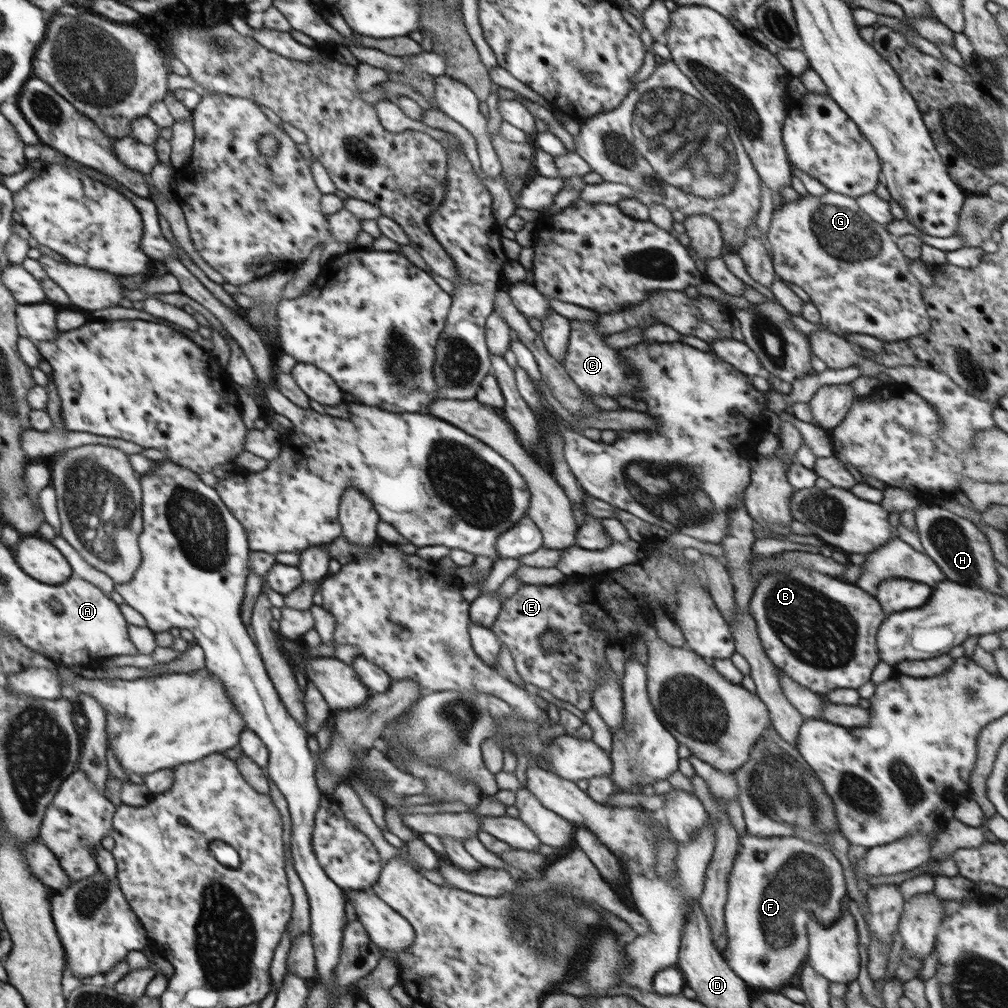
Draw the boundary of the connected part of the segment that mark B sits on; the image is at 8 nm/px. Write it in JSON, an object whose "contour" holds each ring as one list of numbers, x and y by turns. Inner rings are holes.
{"contour":[[800,567,784,573,766,573,760,577,752,595,749,612,757,626,763,649,774,666,781,668,794,682,810,688,812,692,826,694,836,688,857,690,871,681,872,672,880,657,877,651,877,632,886,613,880,603,868,592,855,584,846,584,840,578]]}

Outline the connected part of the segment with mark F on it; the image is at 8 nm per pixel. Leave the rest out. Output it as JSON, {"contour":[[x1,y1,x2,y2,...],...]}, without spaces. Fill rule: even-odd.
{"contour":[[747,831,739,837,727,892,723,915,728,942,722,955,752,994,764,994,766,990,770,994,782,994,798,978,798,972,807,965,809,914,814,913,819,923,836,921,841,914,841,900,847,894,842,865,832,852,800,837,760,838]]}

